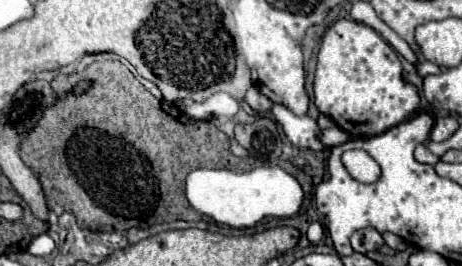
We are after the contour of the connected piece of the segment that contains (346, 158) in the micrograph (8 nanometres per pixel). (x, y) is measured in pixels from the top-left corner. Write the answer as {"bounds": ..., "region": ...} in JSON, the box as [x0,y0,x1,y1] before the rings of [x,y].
{"bounds":[341,150,381,184],"region":[[[347,150],[343,156],[341,156],[341,162],[345,166],[345,170],[357,180],[357,182],[363,182],[363,184],[373,184],[379,180],[381,176],[381,168],[379,164],[363,150]]]}

